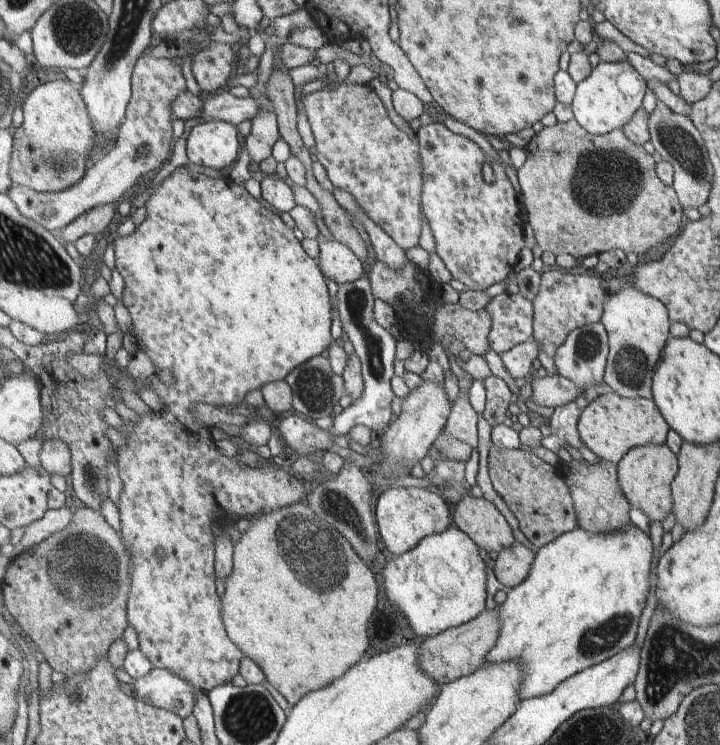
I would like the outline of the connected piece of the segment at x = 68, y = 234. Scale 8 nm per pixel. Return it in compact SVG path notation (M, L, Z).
M114 202L104 204L80 216L76 222L63 229L59 235L64 242L76 245L78 240L86 235L98 236L101 232L106 232L114 224L116 216L118 216L118 206L116 207Z

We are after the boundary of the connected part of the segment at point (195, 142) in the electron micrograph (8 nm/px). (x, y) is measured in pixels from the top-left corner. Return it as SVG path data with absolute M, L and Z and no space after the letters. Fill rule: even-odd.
M217 119L190 128L187 150L194 164L222 170L233 168L242 154L242 138L235 124Z

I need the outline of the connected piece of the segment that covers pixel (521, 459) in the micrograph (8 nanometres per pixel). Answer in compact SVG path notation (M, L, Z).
M491 442L490 476L495 490L519 520L520 528L537 550L567 532L578 530L580 518L572 489L559 468L524 449L503 448Z

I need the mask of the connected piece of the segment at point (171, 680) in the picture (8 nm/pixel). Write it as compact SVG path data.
M155 667L152 674L134 680L131 687L133 695L150 706L178 712L186 718L194 714L196 689L191 682L170 670Z

